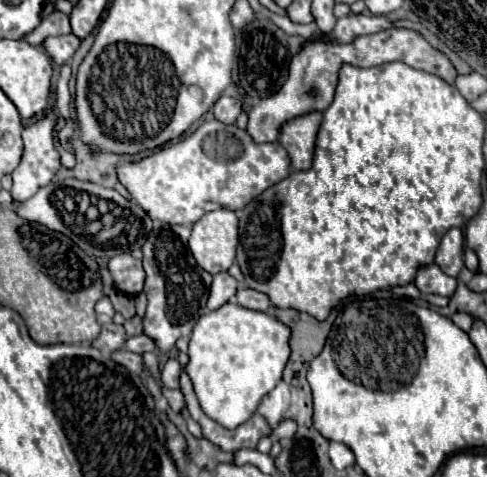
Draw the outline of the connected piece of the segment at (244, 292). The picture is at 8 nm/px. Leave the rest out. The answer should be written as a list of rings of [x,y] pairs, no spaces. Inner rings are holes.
[[[246,287],[238,289],[236,299],[238,299],[238,303],[242,307],[254,309],[254,311],[262,311],[262,313],[268,313],[270,307],[272,307],[272,303],[270,303],[270,299],[266,295],[262,295],[258,291],[252,291],[252,289],[246,289]]]

